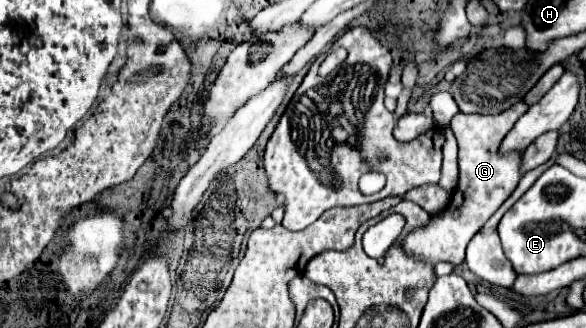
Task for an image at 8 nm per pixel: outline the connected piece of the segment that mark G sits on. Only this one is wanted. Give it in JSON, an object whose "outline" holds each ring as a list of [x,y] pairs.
{"outline":[[[524,102],[514,104],[512,108],[496,114],[462,114],[458,112],[452,118],[452,132],[458,140],[458,190],[452,194],[452,202],[440,216],[432,216],[426,226],[414,228],[404,240],[402,250],[410,254],[416,262],[422,264],[438,264],[450,262],[458,266],[464,262],[464,252],[472,236],[484,226],[484,222],[500,208],[500,204],[514,192],[520,180],[520,154],[510,152],[500,156],[498,146],[514,122],[528,110]]]}

